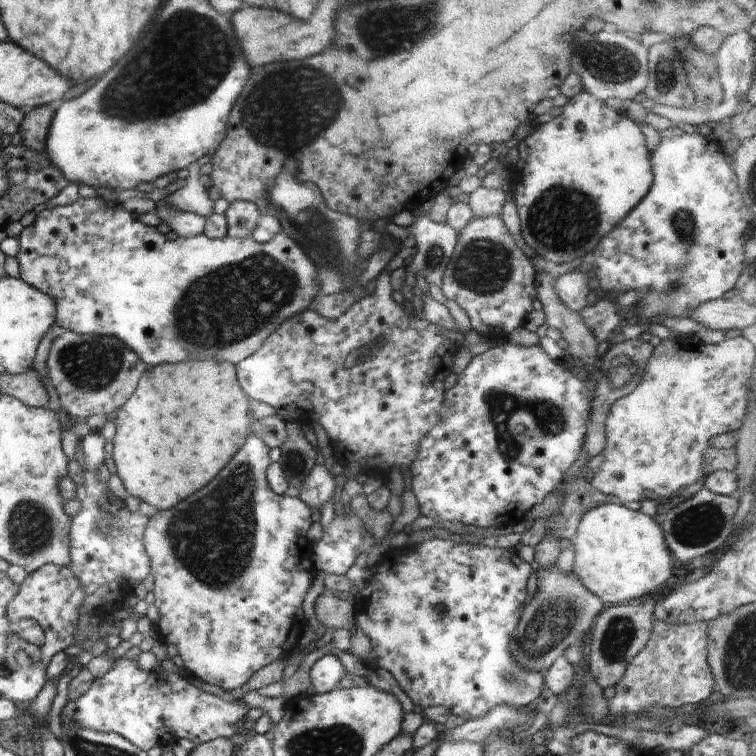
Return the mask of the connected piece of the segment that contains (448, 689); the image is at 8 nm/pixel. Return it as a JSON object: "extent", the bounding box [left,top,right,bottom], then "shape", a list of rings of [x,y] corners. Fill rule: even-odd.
{"extent":[353,540,544,721],"shape":[[[424,540],[418,544],[416,550],[410,550],[406,554],[391,552],[384,562],[376,566],[372,579],[363,590],[358,591],[354,598],[353,618],[354,626],[362,630],[370,640],[372,657],[376,666],[390,672],[398,685],[406,692],[413,704],[423,709],[427,707],[444,706],[450,709],[451,714],[460,716],[466,721],[476,719],[487,714],[492,708],[499,705],[514,705],[525,708],[533,700],[540,696],[544,686],[543,673],[523,670],[513,659],[509,652],[511,635],[514,633],[523,608],[522,603],[527,597],[527,584],[532,572],[530,564],[520,559],[514,549],[489,548],[484,545],[464,544],[464,542],[452,542],[452,540]]]}

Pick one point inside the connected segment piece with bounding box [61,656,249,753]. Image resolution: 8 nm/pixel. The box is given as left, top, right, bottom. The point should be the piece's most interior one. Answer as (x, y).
(148, 709)

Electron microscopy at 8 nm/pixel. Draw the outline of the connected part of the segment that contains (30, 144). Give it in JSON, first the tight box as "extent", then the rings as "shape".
{"extent":[19,105,55,155],"shape":[[[41,105],[26,111],[26,116],[19,133],[22,134],[23,143],[27,148],[46,155],[48,130],[51,128],[55,116],[53,105]]]}

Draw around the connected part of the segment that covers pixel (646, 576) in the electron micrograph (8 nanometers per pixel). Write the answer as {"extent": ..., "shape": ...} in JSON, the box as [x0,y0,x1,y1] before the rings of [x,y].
{"extent":[573,501,678,605],"shape":[[[610,501],[591,507],[579,521],[575,538],[573,571],[579,582],[604,605],[616,605],[656,592],[672,576],[672,568],[678,566],[665,544],[661,526],[650,516],[632,511],[618,501]]]}

